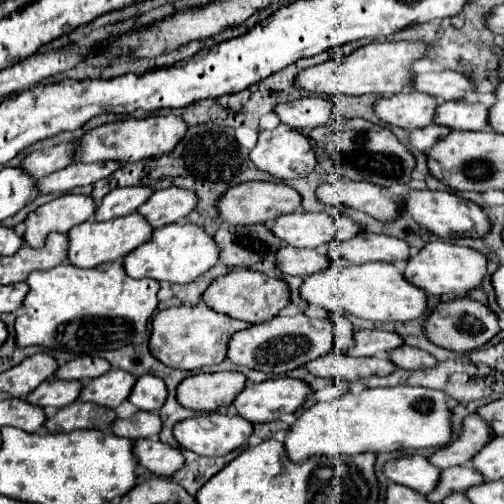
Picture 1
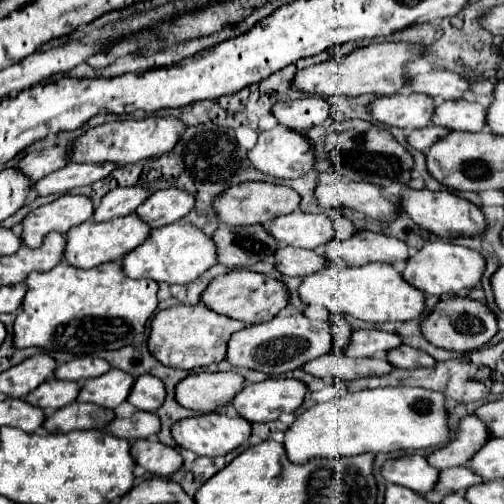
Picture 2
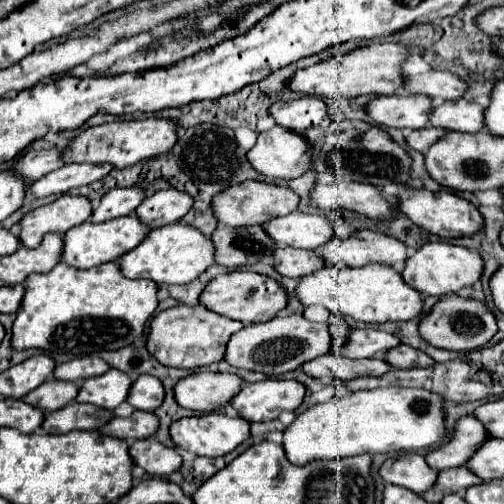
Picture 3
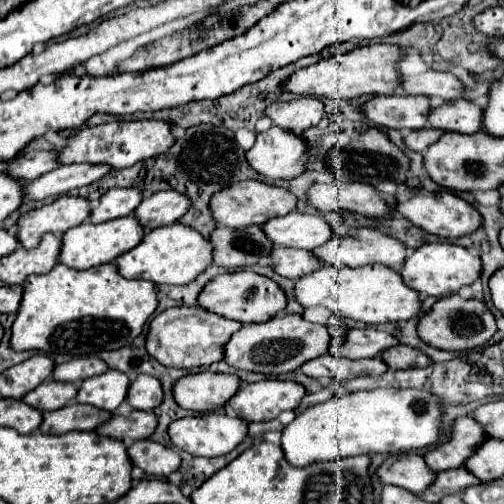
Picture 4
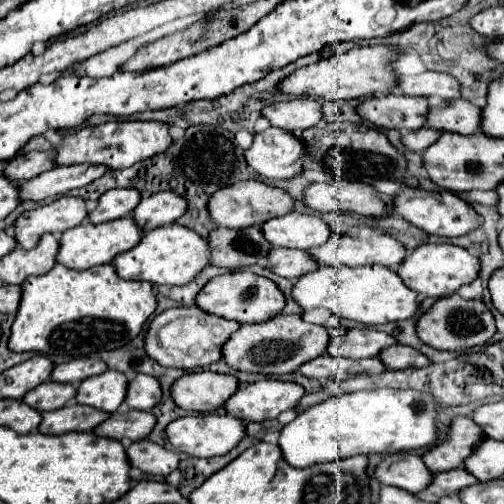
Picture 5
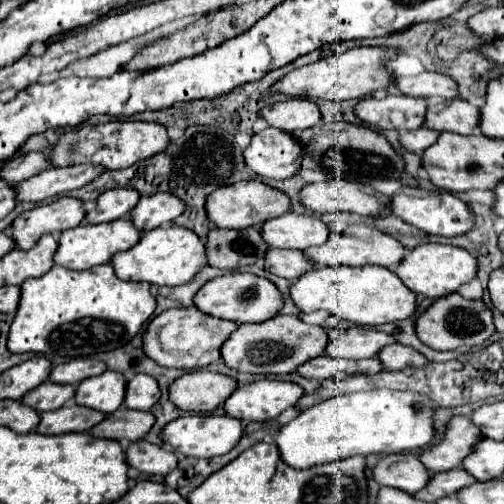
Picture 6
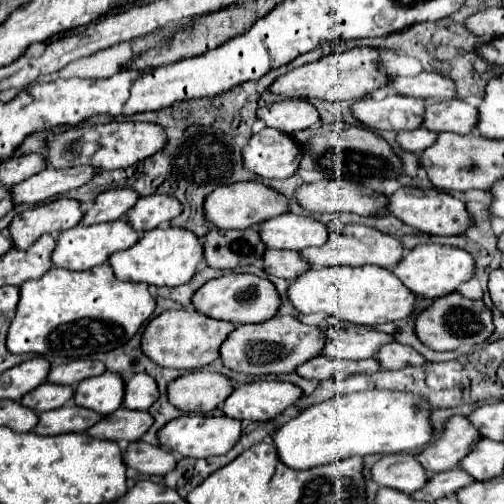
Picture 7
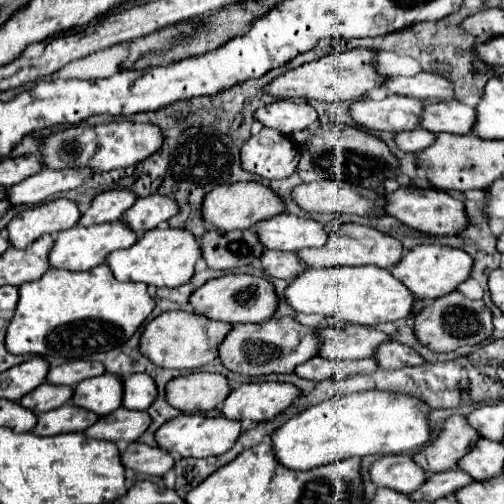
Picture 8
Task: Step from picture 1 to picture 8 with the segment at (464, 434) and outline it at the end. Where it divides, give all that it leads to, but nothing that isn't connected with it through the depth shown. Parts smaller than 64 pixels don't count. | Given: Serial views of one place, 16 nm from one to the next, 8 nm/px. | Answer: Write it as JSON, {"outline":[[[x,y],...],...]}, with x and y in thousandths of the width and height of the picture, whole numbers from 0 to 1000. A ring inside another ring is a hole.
{"outline":[[[901,821],[877,841],[869,869],[821,901],[821,913],[845,940],[897,933],[944,873],[948,857],[929,845],[921,825]]]}

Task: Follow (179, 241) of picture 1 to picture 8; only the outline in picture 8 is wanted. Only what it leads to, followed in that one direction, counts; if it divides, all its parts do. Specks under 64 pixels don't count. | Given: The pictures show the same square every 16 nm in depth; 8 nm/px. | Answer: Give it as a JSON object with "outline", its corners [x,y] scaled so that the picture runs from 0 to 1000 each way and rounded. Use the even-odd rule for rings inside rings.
{"outline":[[[306,452],[302,460],[286,460],[282,472],[270,476],[258,492],[230,496],[210,508],[210,524],[222,532],[222,544],[238,560],[286,560],[294,567],[361,567],[385,544],[385,524],[397,516],[397,488],[393,476],[369,460],[349,452]]]}

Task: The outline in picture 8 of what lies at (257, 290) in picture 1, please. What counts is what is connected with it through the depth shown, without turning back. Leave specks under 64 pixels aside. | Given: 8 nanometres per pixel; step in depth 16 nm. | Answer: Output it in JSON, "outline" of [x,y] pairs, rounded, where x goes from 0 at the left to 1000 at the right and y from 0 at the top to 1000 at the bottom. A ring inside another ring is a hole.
{"outline":[[[448,544],[425,556],[413,556],[405,567],[381,579],[373,591],[373,603],[381,607],[381,619],[401,623],[417,635],[437,635],[452,643],[492,643],[492,639],[520,639],[540,631],[552,591],[544,583],[544,571],[532,556],[492,544]]]}

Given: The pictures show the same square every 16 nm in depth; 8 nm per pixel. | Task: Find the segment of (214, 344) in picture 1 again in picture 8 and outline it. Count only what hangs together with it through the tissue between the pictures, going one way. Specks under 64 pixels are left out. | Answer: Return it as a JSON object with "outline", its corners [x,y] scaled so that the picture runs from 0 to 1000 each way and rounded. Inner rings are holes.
{"outline":[[[325,619],[313,631],[306,631],[278,667],[278,698],[290,706],[302,722],[317,730],[349,730],[349,734],[381,734],[397,730],[421,714],[429,714],[429,694],[437,675],[452,663],[456,643],[425,639],[405,627],[381,623],[381,619]]]}

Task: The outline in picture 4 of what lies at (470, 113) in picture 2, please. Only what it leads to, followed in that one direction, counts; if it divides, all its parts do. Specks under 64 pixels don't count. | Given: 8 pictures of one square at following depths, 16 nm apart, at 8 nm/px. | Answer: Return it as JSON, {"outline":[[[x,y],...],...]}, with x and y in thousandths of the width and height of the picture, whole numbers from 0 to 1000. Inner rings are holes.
{"outline":[[[921,194],[893,198],[881,202],[877,210],[853,214],[849,246],[857,254],[873,254],[889,262],[937,266],[956,258],[956,214]]]}

